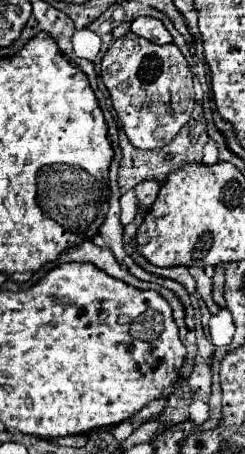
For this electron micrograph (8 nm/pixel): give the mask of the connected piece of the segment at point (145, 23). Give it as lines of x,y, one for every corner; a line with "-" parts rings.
137,18
137,20
133,20
131,32
137,34
137,36
143,36
149,42
155,42
155,44
169,44
173,40
169,30
157,18

